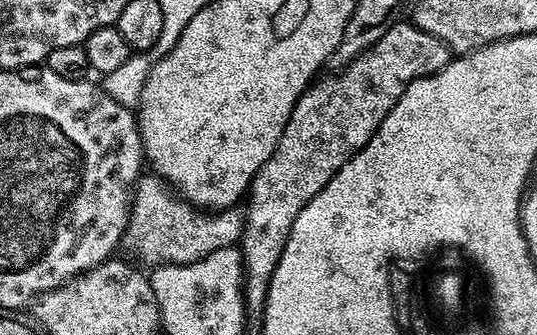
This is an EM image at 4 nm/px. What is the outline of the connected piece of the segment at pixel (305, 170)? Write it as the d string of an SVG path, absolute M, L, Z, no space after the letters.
M398 22L370 50L366 50L354 62L339 74L332 74L329 80L317 79L311 86L305 88L298 98L294 110L290 114L290 122L286 122L286 130L282 130L282 138L278 138L278 146L274 154L258 170L258 174L252 180L252 187L246 196L246 217L244 223L244 235L242 237L242 251L244 254L244 271L246 275L244 300L249 313L263 313L264 300L268 297L268 283L278 266L278 258L282 258L286 242L290 238L290 230L294 226L294 218L302 214L302 206L318 194L334 178L334 174L354 154L358 154L374 138L378 126L394 110L398 98L414 82L423 76L432 76L438 70L442 70L448 61L453 59L452 49L446 46L434 34L426 34L426 30L417 28L411 22Z

